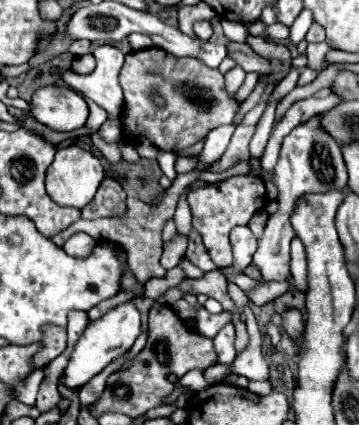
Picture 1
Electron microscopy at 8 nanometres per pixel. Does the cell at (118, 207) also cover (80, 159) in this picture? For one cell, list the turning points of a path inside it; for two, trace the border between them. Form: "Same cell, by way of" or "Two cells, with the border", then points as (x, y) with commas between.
Two cells, with the border (81, 209), (85, 208), (94, 199), (94, 196), (96, 195), (96, 192), (98, 191), (98, 188), (100, 187), (100, 184), (104, 181), (105, 177)

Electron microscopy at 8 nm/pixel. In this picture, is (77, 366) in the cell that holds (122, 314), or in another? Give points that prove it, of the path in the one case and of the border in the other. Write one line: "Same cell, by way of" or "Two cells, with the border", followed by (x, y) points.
Same cell, by way of (101, 340)

